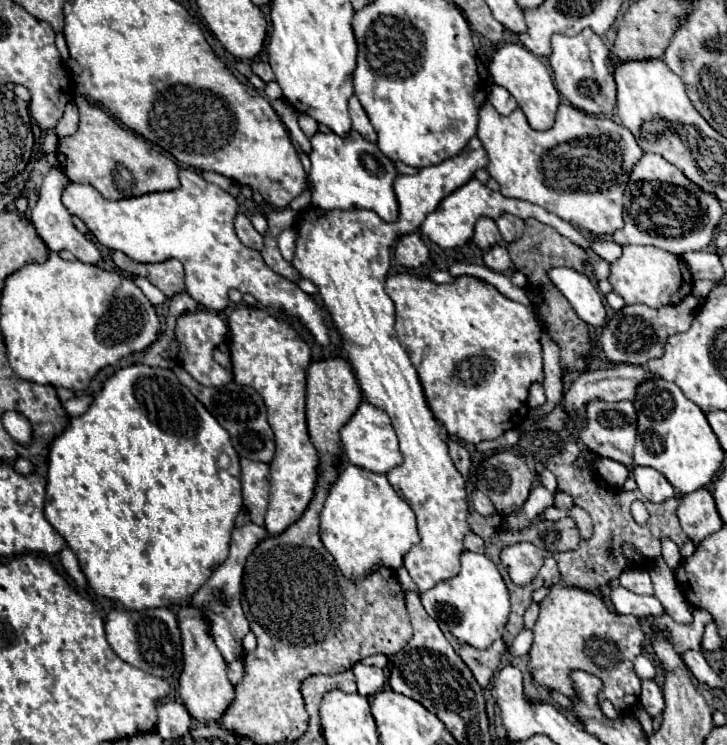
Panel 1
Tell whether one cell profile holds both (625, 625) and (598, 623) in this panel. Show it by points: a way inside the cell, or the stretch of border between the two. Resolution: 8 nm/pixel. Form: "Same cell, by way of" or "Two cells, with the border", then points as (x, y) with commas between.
Same cell, by way of (613, 621)

